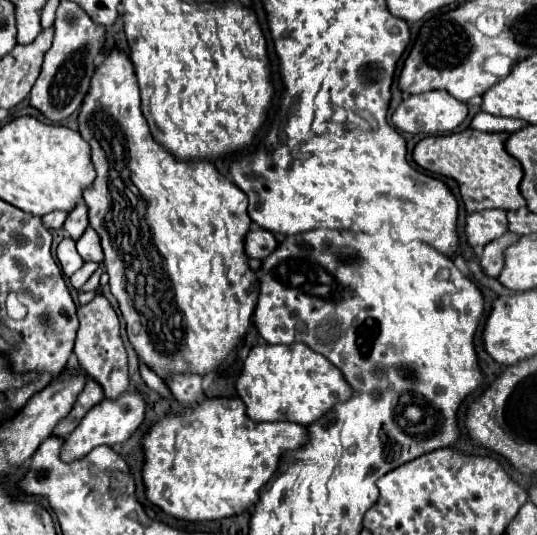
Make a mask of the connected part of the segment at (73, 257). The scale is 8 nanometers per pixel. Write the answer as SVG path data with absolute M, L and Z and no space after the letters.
M63 238L57 246L57 258L61 262L61 268L67 276L71 276L73 272L77 272L81 266L83 266L83 258L79 256L77 248L75 248L75 242L69 240L69 238Z

